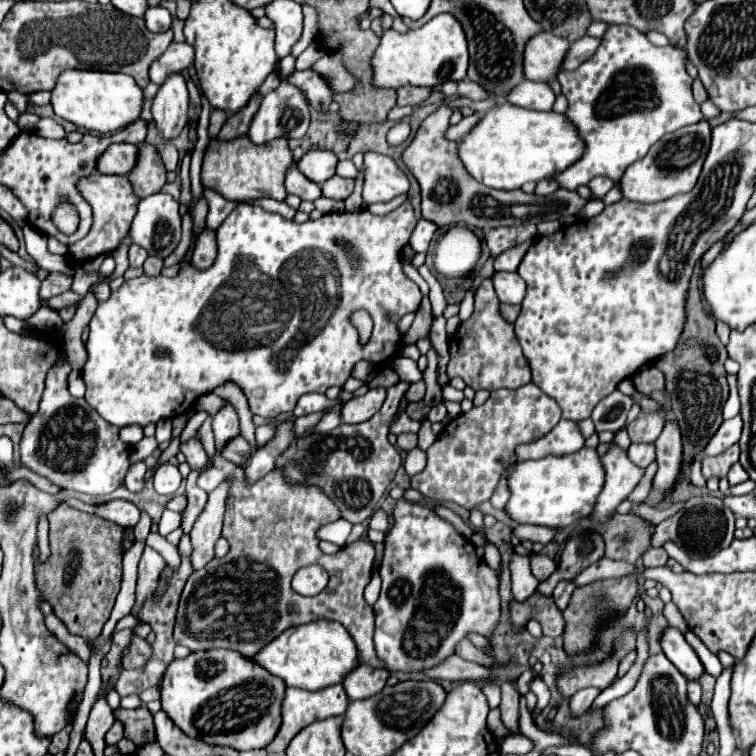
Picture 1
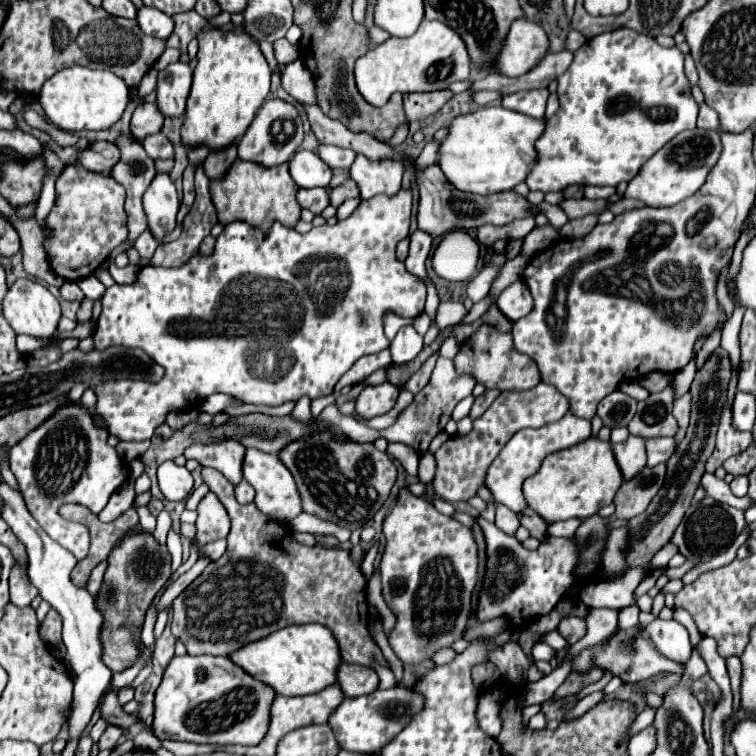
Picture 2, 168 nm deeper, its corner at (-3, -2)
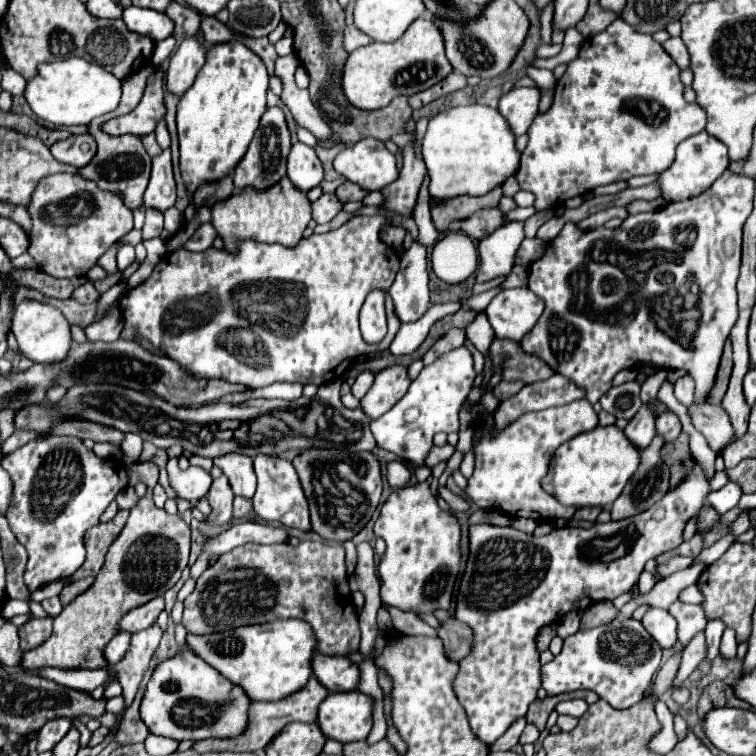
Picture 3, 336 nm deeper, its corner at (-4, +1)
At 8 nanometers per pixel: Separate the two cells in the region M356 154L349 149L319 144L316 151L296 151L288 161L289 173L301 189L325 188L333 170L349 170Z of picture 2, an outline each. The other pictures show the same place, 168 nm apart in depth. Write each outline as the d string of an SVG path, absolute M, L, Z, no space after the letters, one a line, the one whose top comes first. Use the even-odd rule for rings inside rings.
M319 144L317 155L328 164L332 170L349 170L356 154L349 149L341 149L336 146Z
M296 151L287 163L290 176L301 189L325 188L333 176L332 168L317 155L316 151Z

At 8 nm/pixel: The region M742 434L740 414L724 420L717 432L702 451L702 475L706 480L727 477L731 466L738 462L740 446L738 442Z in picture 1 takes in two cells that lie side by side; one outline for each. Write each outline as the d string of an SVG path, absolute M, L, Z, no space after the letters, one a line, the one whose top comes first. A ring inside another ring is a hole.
M740 414L724 420L702 451L702 457L720 456L729 446L738 444L742 434Z
M738 444L729 446L720 456L701 457L702 475L706 480L717 477L727 477L731 466L738 462L740 457L740 446Z

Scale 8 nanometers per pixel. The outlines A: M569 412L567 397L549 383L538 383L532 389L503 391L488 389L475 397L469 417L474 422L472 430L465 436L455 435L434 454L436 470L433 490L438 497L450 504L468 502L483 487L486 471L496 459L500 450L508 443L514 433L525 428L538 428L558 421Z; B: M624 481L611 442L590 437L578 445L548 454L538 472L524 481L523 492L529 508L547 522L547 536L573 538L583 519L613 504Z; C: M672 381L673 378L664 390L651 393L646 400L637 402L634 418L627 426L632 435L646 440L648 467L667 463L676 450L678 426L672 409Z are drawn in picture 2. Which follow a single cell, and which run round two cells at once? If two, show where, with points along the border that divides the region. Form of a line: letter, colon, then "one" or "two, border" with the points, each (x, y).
A: two, border (500, 391), (499, 395), (487, 409), (473, 421)
B: two, border (582, 520), (570, 517), (548, 525)
C: two, border (674, 436), (650, 436), (646, 440)

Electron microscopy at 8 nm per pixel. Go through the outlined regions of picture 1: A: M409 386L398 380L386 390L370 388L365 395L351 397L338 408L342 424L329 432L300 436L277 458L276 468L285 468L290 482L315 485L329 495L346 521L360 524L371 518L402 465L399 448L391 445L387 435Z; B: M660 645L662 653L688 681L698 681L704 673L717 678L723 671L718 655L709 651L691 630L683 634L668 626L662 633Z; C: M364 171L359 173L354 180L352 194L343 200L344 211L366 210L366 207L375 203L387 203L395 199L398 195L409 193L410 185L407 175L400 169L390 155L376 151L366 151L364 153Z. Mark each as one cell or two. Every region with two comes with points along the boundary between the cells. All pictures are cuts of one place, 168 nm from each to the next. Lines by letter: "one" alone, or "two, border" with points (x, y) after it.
A: two, border (386, 390), (382, 404), (369, 418), (362, 422), (342, 423)
B: two, border (684, 634), (684, 639), (702, 662), (705, 672)
C: two, border (362, 173), (361, 197), (367, 205)

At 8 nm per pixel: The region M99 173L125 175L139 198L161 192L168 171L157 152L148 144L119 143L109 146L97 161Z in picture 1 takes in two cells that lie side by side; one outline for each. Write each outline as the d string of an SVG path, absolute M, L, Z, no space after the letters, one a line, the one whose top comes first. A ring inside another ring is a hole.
M119 143L109 146L97 161L99 173L125 175L137 164L139 149L137 145Z
M148 144L138 146L137 164L128 173L133 190L139 198L161 192L167 183L168 171L157 152L157 148Z

